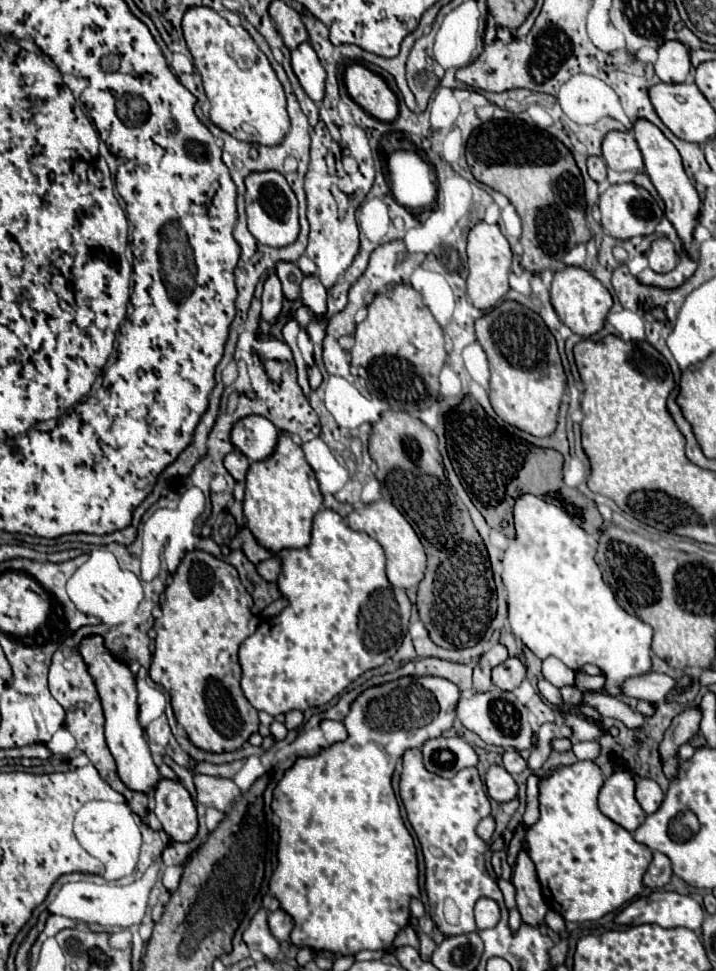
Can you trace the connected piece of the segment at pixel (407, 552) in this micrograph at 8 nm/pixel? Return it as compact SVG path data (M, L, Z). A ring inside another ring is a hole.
M375 501L375 503L369 503L369 505L357 507L349 513L347 523L349 523L351 529L365 531L375 541L381 543L385 557L387 557L387 577L389 577L391 585L403 587L403 589L417 587L417 583L423 579L423 573L425 573L425 551L423 551L423 545L421 545L417 533L413 531L413 527L397 511L397 507L393 503Z

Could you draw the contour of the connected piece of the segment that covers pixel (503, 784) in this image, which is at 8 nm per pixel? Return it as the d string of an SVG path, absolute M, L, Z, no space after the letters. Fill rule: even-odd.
M491 765L487 775L485 775L485 785L487 785L487 793L491 799L505 803L511 801L517 795L517 783L511 777L511 773L505 771L503 765Z

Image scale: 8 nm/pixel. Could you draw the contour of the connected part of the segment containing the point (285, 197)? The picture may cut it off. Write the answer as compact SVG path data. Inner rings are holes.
M255 171L245 179L245 205L249 231L263 245L285 247L293 243L299 235L299 219L297 219L297 197L285 177L279 171Z

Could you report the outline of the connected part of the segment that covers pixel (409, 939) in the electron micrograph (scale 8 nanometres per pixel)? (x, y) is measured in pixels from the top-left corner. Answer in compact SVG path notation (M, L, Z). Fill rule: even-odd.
M405 927L399 935L397 935L397 939L395 939L395 947L403 947L403 945L411 945L411 947L415 947L417 949L417 943L419 943L419 937L417 937L417 931L415 929L411 929L411 927Z

